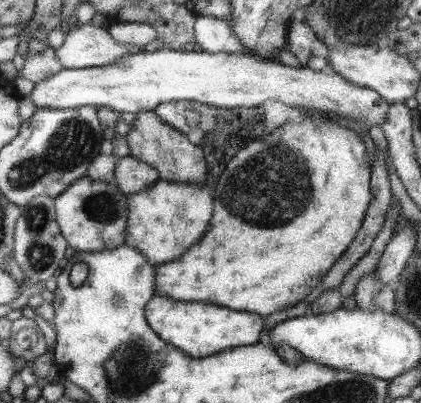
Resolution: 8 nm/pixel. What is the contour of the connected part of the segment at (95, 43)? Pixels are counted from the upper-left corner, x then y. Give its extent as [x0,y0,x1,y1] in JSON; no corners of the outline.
[55,22,141,69]

